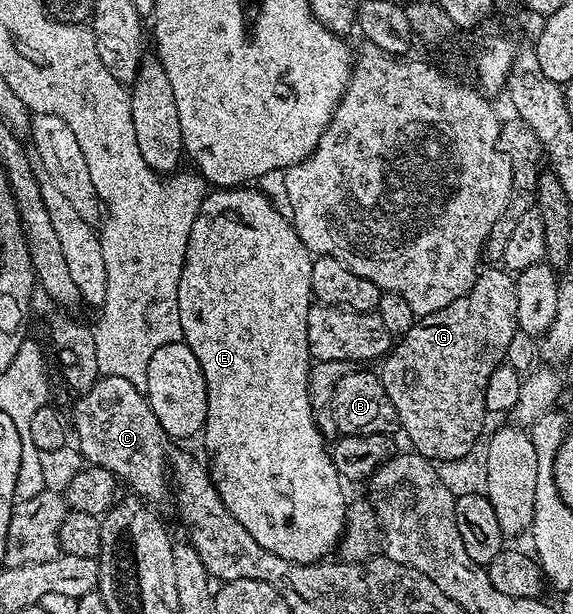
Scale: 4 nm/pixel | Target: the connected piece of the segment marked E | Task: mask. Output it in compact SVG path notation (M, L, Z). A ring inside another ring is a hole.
M250 186L224 187L212 190L203 196L203 204L197 213L197 221L193 221L193 229L189 233L189 245L185 253L185 261L179 278L177 289L177 309L183 330L182 341L193 351L193 356L200 362L201 373L204 375L207 390L207 419L201 432L203 447L207 450L206 466L209 468L211 484L217 489L220 501L229 509L229 513L269 553L277 553L277 557L285 557L290 563L318 563L326 560L327 555L336 550L343 538L343 522L347 516L348 496L343 496L344 480L337 473L331 460L328 444L323 444L324 432L315 424L315 413L310 399L310 371L312 365L307 322L309 309L313 305L311 293L311 260L312 252L301 241L295 231L295 224L284 212L278 211L263 195L262 191Z

